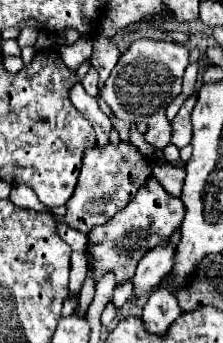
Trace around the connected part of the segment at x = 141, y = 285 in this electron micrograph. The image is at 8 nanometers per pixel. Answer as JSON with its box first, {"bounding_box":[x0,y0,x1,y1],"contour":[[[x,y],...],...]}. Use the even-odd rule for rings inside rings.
{"bounding_box":[133,230,181,296],"contour":[[[181,230],[173,232],[169,244],[159,244],[157,248],[151,248],[137,266],[137,272],[133,276],[135,292],[137,296],[143,296],[149,290],[155,290],[161,280],[171,272],[173,268],[173,254],[177,252],[177,240],[181,240]]]}

